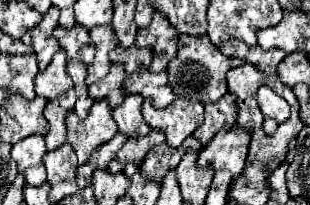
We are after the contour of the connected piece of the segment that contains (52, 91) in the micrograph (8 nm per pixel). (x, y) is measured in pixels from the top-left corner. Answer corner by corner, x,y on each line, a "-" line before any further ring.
58,51
52,63
48,65
48,69
36,75
34,89
36,89
36,95
46,99
56,99
58,95
64,95
72,89
72,79
66,75
64,51

